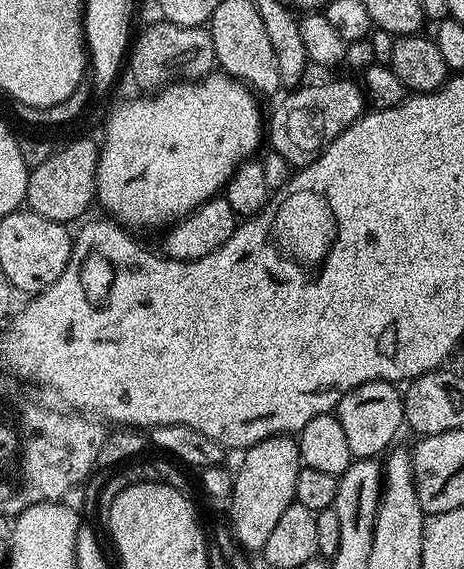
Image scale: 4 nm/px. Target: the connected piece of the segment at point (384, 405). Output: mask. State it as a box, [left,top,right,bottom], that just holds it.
[337,381,404,458]

